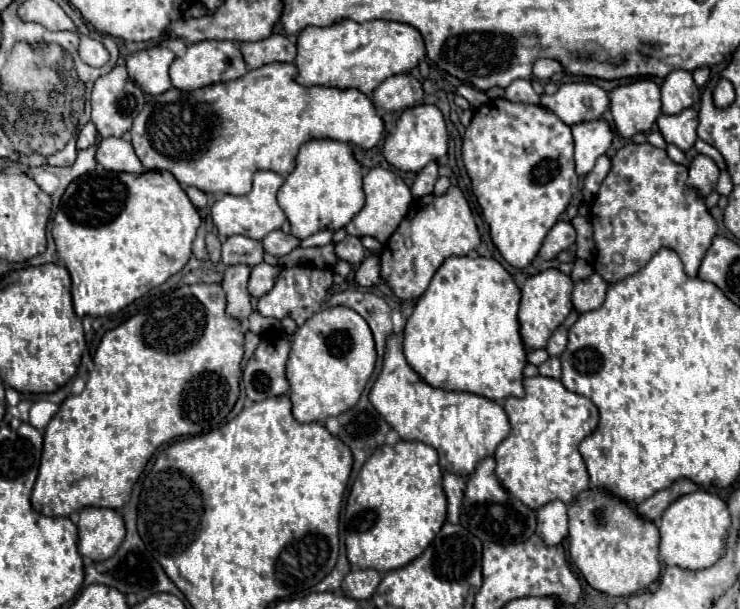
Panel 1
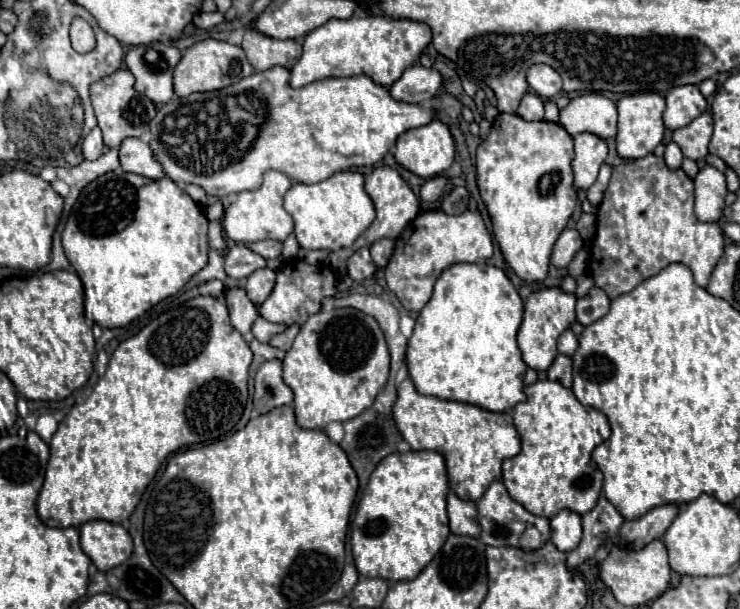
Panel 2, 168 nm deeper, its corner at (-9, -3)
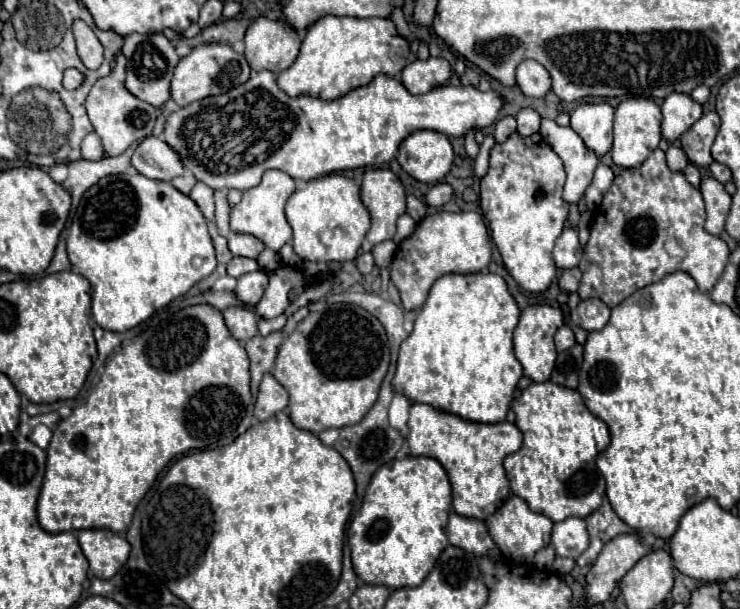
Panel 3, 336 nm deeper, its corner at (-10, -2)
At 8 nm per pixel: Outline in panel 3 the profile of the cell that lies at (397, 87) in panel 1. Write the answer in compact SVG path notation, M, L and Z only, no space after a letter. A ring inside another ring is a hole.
M445 58L415 60L401 72L401 82L411 94L425 94L427 90L447 84L451 66Z

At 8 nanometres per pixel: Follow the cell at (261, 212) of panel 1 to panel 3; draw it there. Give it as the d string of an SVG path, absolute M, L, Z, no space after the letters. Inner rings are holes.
M267 170L263 174L261 184L245 190L241 202L231 208L231 230L241 232L241 234L251 234L259 238L273 252L279 252L281 246L291 242L291 236L293 236L291 226L283 212L285 202L289 200L293 192L295 192L295 182L289 174L283 174L281 170Z

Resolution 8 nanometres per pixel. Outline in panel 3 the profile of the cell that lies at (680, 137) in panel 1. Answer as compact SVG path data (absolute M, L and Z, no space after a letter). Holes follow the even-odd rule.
M707 112L697 120L683 136L681 136L681 148L685 150L687 158L697 164L707 168L713 158L711 158L711 144L715 142L719 130L719 116L717 112Z

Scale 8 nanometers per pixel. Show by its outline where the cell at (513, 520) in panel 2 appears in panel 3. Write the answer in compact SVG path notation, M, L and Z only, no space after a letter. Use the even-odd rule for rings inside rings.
M511 496L491 518L487 518L487 528L493 542L501 548L505 558L517 560L517 562L533 562L535 552L549 546L553 522L543 514L531 512L529 506L519 496Z

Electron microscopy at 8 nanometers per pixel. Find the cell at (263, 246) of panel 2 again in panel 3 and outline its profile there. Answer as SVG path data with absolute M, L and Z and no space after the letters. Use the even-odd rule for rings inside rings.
M231 232L227 236L229 240L229 250L233 256L245 256L245 258L257 258L261 254L261 250L265 248L261 240L257 240L255 236L249 234L235 234Z

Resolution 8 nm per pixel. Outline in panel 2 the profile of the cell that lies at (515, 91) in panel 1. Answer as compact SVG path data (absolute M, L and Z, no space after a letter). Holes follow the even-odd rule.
M528 91L522 97L522 101L520 101L518 115L522 119L526 119L526 121L538 121L538 119L542 119L544 117L544 101L536 93Z

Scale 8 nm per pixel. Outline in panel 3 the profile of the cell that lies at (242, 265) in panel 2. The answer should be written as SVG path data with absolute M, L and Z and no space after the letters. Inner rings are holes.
M233 258L227 264L227 274L235 276L235 278L239 278L241 274L247 274L247 272L255 272L255 270L259 270L259 264L257 264L257 260L251 260L251 258Z

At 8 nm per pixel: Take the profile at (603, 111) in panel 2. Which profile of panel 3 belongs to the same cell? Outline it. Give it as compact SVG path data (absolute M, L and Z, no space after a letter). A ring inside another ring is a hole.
M581 104L571 112L571 128L597 156L605 156L613 144L613 108L601 104Z

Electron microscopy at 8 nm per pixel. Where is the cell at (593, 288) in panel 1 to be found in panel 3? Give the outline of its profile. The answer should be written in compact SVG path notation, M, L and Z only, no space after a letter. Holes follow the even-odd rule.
M583 300L575 310L571 310L571 322L575 326L581 326L587 332L601 330L609 322L609 306L603 304L601 300Z

